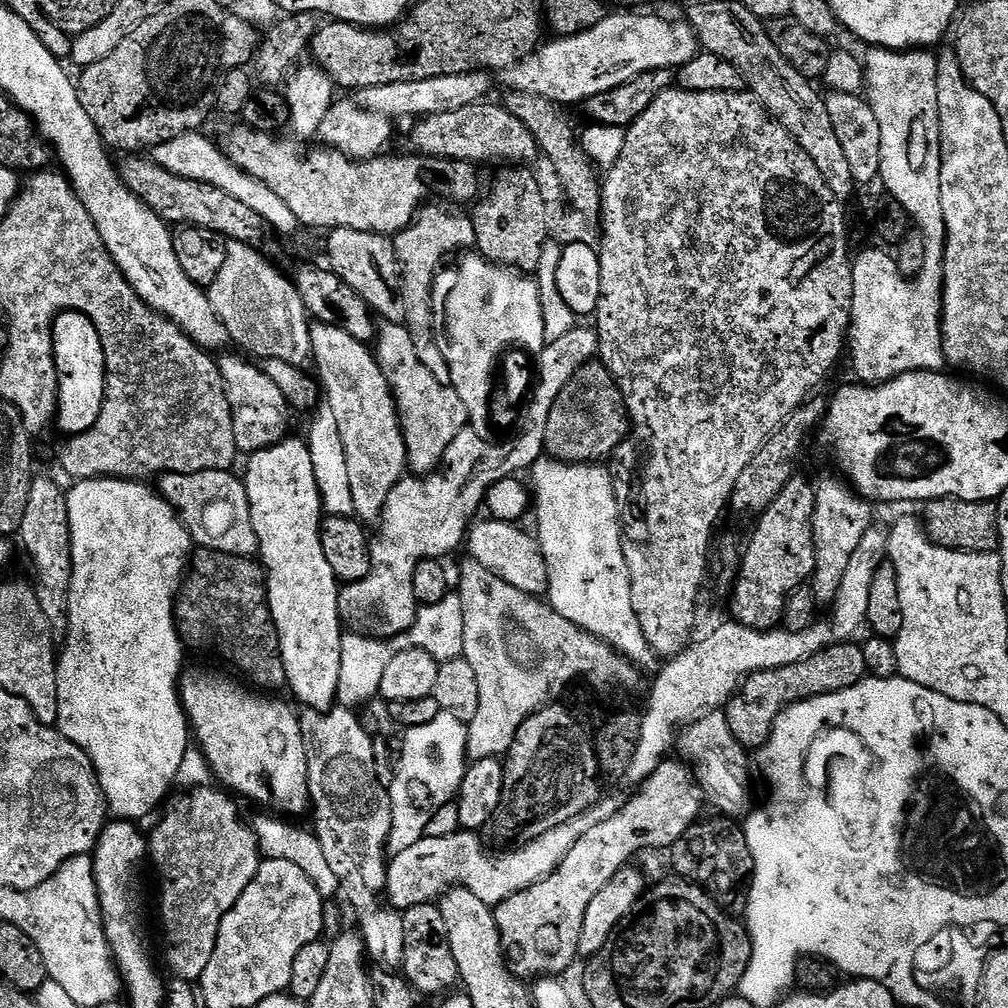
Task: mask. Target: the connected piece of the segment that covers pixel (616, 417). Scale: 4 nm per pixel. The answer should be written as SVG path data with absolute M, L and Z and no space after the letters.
M602 362L586 363L580 370L574 374L572 380L568 385L562 387L562 392L559 394L557 401L554 402L553 409L550 411L550 418L546 427L546 438L544 451L551 459L560 460L563 464L595 464L597 462L604 462L611 457L615 452L616 447L620 445L625 438L627 438L630 431L630 421L628 418L628 407L622 398L622 390L616 385L616 379L610 374L610 370Z

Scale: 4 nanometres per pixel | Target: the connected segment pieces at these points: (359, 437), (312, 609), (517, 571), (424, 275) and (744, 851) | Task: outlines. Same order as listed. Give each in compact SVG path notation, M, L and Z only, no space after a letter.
M319 322L313 323L311 330L311 359L316 362L320 374L318 382L323 399L334 414L334 422L338 422L342 450L346 450L355 519L364 526L379 525L390 490L404 479L408 468L408 451L392 387L386 382L386 374L382 374L369 345L358 342L358 338L350 338L346 330Z
M285 438L279 444L272 444L266 450L255 453L251 457L252 460L248 464L248 473L243 473L242 479L248 497L250 498L250 514L254 522L254 534L258 534L258 542L260 543L259 555L264 556L262 559L262 567L268 577L268 605L272 611L272 617L276 623L276 629L280 635L280 657L284 659L286 666L286 678L288 679L287 687L292 688L292 692L298 699L304 703L303 707L308 710L317 712L326 712L329 708L337 703L336 691L339 686L339 670L342 663L342 621L340 618L340 590L341 581L337 579L334 570L331 569L330 562L327 561L326 553L323 550L322 538L320 537L321 521L322 521L322 505L320 503L320 490L318 488L318 478L314 476L314 462L310 458L310 450L307 443L303 439L292 440L293 438Z
M491 518L482 520L473 523L468 529L467 555L486 566L490 574L502 578L502 582L510 582L510 586L522 590L528 596L543 597L548 591L548 567L540 549L539 539L533 533L531 536L530 533L523 532L519 523L507 524Z
M436 202L429 203L416 213L410 226L397 232L394 237L396 262L402 277L400 297L406 302L404 327L407 328L410 338L414 338L414 350L418 350L422 366L426 366L426 370L430 370L430 374L434 374L434 378L438 378L438 382L443 384L451 384L452 379L441 341L436 341L436 332L432 329L432 283L436 280L440 263L451 252L459 253L461 250L472 250L476 247L472 217L465 213L463 216L460 212L463 211L453 210Z
M701 818L670 849L675 875L703 888L729 917L743 917L748 910L748 890L756 868L743 827L732 818Z

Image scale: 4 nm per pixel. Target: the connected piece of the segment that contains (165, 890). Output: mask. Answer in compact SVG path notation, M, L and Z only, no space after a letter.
M193 787L189 796L173 799L172 809L147 837L150 864L160 875L164 960L177 980L199 982L206 974L206 966L214 958L222 918L242 898L242 890L250 886L262 863L256 834L246 820L244 824L236 809L237 801L227 791L216 788Z

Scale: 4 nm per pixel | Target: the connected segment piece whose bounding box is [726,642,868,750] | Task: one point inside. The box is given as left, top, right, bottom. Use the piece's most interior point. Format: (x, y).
(763, 697)

